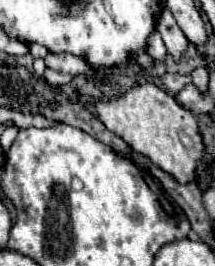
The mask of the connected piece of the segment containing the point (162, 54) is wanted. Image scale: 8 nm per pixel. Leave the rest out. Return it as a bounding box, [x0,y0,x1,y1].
[148,32,168,62]

